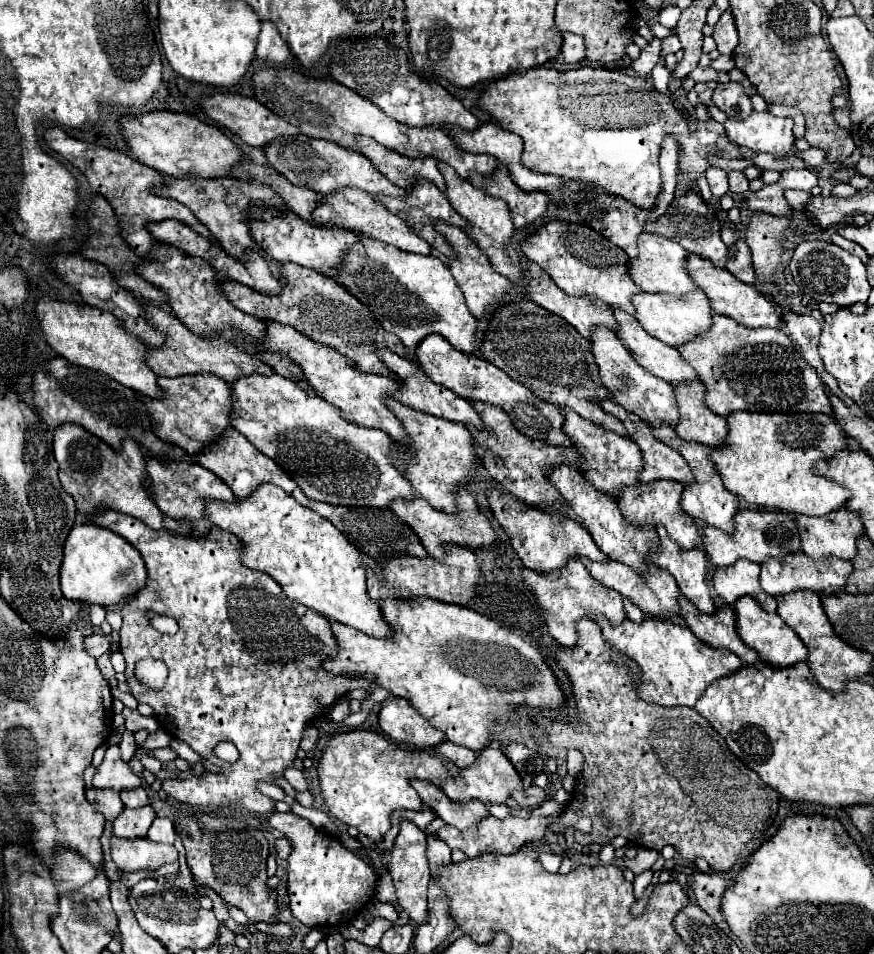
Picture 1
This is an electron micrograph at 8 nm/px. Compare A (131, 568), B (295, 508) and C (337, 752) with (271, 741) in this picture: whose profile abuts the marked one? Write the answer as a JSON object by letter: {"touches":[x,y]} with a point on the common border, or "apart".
{"A":{"touches":[132,547]},"B":{"touches":[269,575]},"C":"apart"}

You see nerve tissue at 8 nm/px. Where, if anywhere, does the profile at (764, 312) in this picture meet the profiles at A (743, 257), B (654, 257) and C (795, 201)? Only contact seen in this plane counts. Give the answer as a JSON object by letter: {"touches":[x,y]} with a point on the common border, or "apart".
{"A":{"touches":[737,277]},"B":{"touches":[688,273]},"C":"apart"}

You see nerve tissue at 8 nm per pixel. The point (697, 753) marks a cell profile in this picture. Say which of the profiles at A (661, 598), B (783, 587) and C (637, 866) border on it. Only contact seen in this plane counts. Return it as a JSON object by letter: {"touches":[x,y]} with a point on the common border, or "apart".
{"A":"apart","B":"apart","C":{"touches":[648,848]}}

